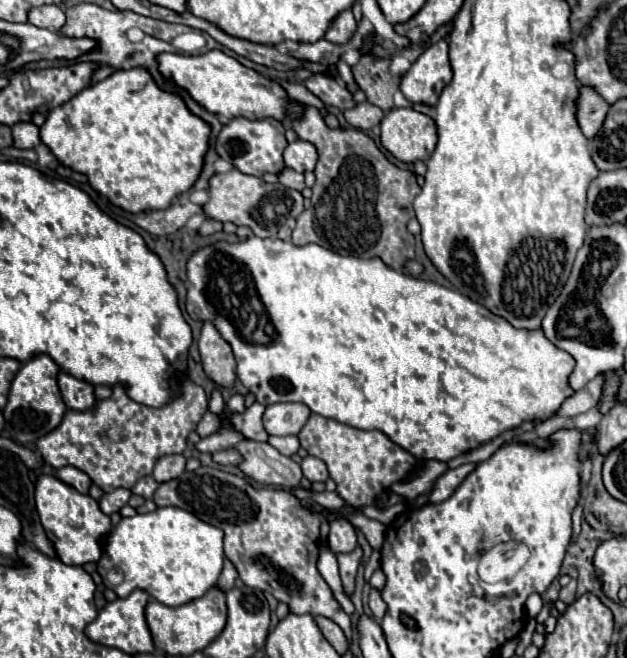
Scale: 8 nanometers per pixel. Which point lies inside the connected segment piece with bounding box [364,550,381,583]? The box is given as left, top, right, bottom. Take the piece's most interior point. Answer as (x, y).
(374, 562)

